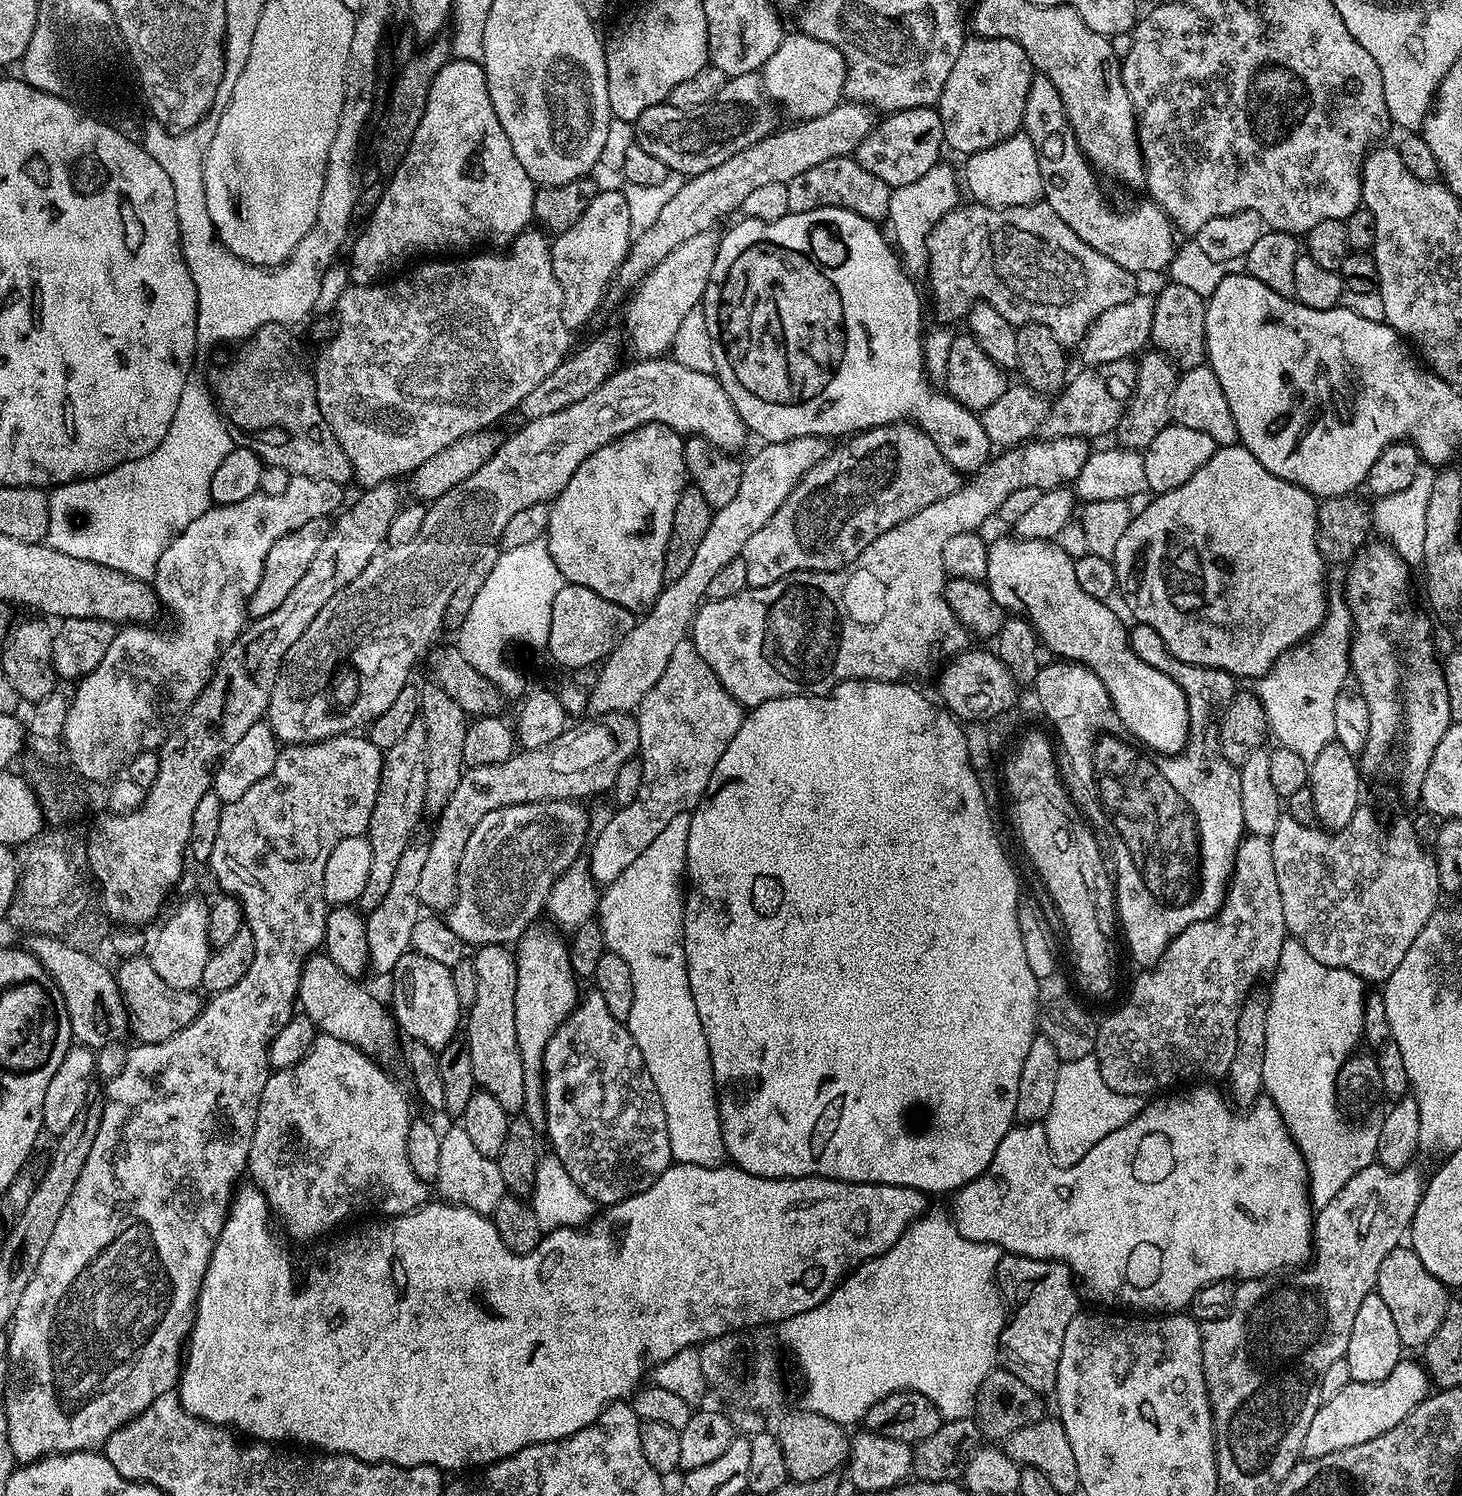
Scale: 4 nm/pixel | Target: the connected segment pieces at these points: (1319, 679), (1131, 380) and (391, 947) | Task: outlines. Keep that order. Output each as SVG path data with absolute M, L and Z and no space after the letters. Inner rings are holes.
M1329 583L1326 588L1328 610L1324 621L1311 637L1295 644L1289 652L1283 652L1276 660L1276 665L1270 671L1255 681L1255 695L1259 696L1264 713L1268 719L1271 735L1276 736L1275 743L1286 750L1294 750L1303 760L1311 761L1322 752L1322 746L1333 743L1334 740L1334 702L1342 694L1340 688L1344 679L1349 679L1350 665L1348 662L1348 646L1353 634L1352 612L1344 598L1343 583Z
M1135 359L1106 362L1085 367L1065 383L1062 391L1055 397L1048 409L1048 417L1042 432L1045 437L1078 436L1093 438L1115 433L1118 422L1124 417L1124 409L1132 399L1132 391L1136 389Z
M412 842L406 850L402 850L402 858L398 858L398 867L395 868L394 878L390 881L390 890L386 893L386 898L382 898L382 902L378 902L378 906L374 906L372 912L367 913L364 929L366 930L366 946L368 947L368 966L369 969L378 975L387 977L394 970L394 966L398 966L398 958L402 958L402 954L410 951L412 943L410 942L410 934L414 934L414 926L418 926L422 915L422 905L418 898L418 878L422 878L422 866L426 862L426 854L428 853L427 843Z

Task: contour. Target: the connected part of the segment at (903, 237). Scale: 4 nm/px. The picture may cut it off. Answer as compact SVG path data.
M947 162L935 164L918 182L910 182L910 186L898 186L892 189L890 194L890 210L888 211L887 223L892 224L900 237L894 240L895 247L901 257L916 260L927 257L928 254L928 233L946 214L950 214L961 203L962 184L958 179L958 172L951 168Z

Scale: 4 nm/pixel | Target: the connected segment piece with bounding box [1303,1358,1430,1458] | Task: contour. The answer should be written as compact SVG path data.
M1402 1358L1394 1370L1382 1382L1349 1382L1334 1394L1334 1398L1323 1401L1314 1414L1314 1422L1310 1422L1310 1430L1306 1430L1303 1455L1307 1458L1322 1458L1322 1454L1334 1454L1334 1450L1346 1450L1346 1446L1358 1446L1362 1442L1370 1442L1370 1438L1378 1438L1378 1434L1386 1434L1390 1426L1398 1426L1414 1406L1418 1406L1430 1392L1430 1377L1423 1365L1416 1364L1408 1358Z

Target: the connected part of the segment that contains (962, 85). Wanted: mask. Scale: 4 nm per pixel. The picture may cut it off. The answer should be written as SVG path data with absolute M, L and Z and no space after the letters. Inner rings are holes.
M985 36L965 39L958 54L958 62L954 62L954 70L950 70L950 78L946 78L946 86L940 95L938 111L942 118L944 144L961 152L961 157L967 158L976 152L990 150L992 146L998 146L1015 132L1021 131L1026 114L1026 96L1030 94L1033 75L1030 58L1026 58L1026 50L1022 50L1018 42Z

